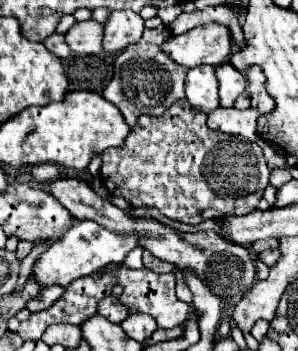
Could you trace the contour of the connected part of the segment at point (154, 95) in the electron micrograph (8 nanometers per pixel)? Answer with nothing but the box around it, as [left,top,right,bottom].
[103,25,187,127]

